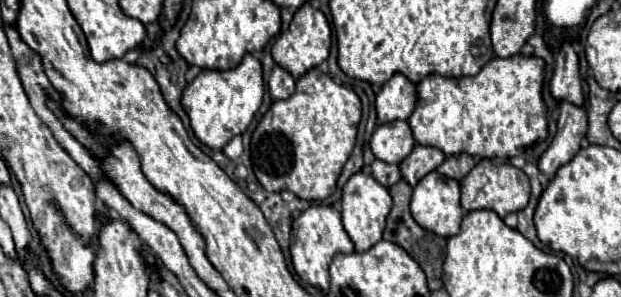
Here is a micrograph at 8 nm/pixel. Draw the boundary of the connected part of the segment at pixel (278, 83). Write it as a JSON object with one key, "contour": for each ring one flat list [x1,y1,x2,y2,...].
{"contour":[[279,65,273,67,273,73,271,73,267,85,269,85,269,95,273,101,289,99,295,93,295,79]]}

